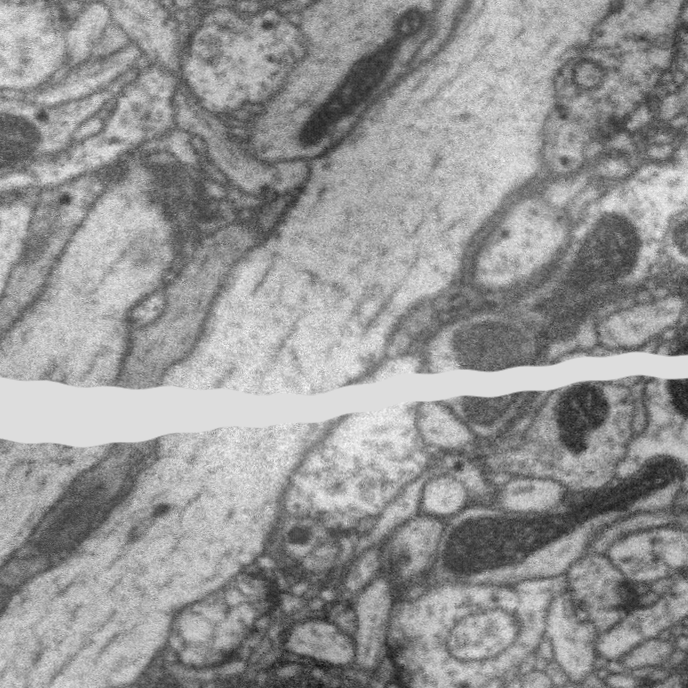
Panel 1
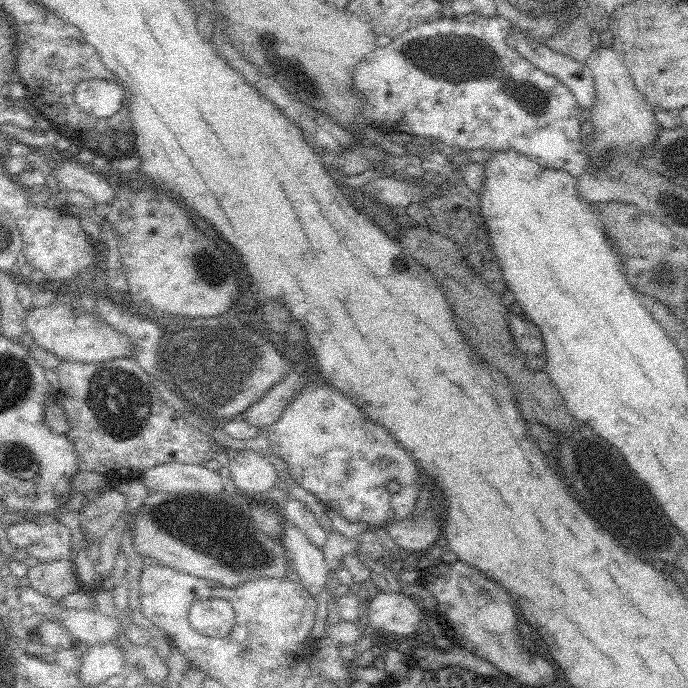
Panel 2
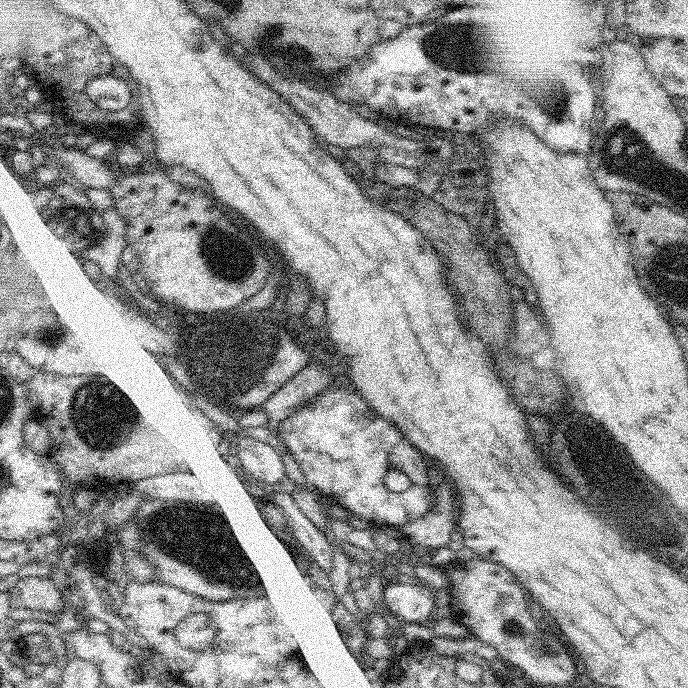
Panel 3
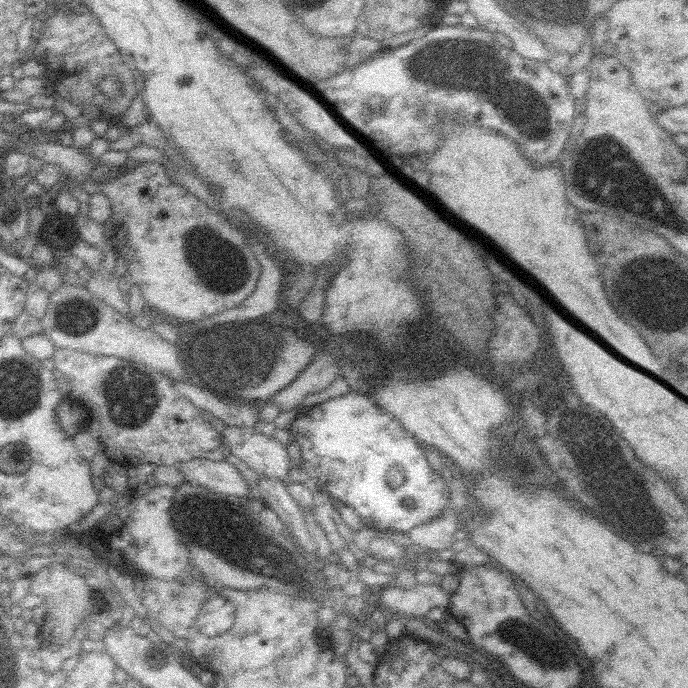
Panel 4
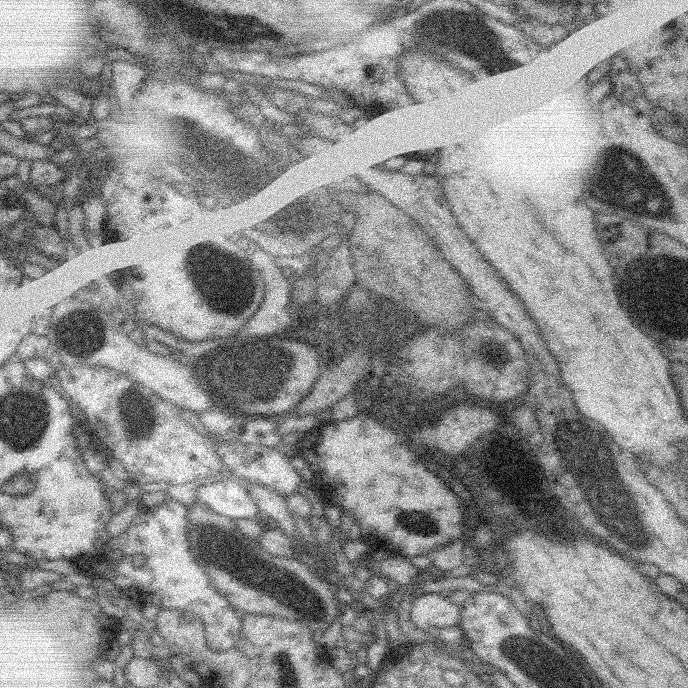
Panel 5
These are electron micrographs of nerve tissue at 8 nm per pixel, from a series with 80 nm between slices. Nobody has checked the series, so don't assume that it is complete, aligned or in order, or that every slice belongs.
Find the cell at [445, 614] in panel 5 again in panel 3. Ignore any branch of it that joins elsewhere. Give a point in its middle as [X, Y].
[412, 604]

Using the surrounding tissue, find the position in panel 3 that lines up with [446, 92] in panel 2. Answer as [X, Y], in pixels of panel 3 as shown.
[460, 83]

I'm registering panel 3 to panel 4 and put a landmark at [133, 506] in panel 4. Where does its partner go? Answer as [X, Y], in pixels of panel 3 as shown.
[111, 522]

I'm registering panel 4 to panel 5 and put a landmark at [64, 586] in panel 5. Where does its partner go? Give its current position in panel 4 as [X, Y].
[57, 565]

